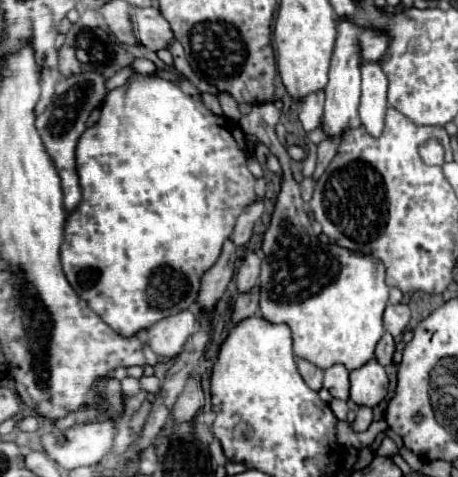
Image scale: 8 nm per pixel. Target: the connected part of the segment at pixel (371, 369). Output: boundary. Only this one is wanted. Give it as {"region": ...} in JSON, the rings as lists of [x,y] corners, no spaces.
{"region":[[[375,359],[365,363],[361,369],[351,371],[351,401],[365,407],[377,407],[389,389],[389,377],[385,367],[377,365]]]}

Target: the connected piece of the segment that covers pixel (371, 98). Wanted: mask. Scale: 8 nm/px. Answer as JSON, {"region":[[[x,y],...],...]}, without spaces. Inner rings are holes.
{"region":[[[367,61],[361,67],[361,105],[359,117],[365,129],[379,137],[383,131],[385,109],[387,109],[387,75],[379,61]]]}

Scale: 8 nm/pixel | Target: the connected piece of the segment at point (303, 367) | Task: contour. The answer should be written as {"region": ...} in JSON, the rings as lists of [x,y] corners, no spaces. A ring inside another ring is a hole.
{"region":[[[297,359],[297,367],[299,367],[299,373],[301,377],[305,379],[305,383],[313,389],[313,391],[319,391],[321,389],[321,381],[323,381],[323,369],[315,367],[313,363],[305,361],[305,359]]]}

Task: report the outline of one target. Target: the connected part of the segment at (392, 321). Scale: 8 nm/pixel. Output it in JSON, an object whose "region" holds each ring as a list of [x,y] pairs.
{"region":[[[403,303],[387,305],[385,315],[383,315],[385,331],[391,333],[393,337],[401,337],[409,325],[409,319],[411,319],[411,313],[409,313],[407,305],[403,305]]]}

